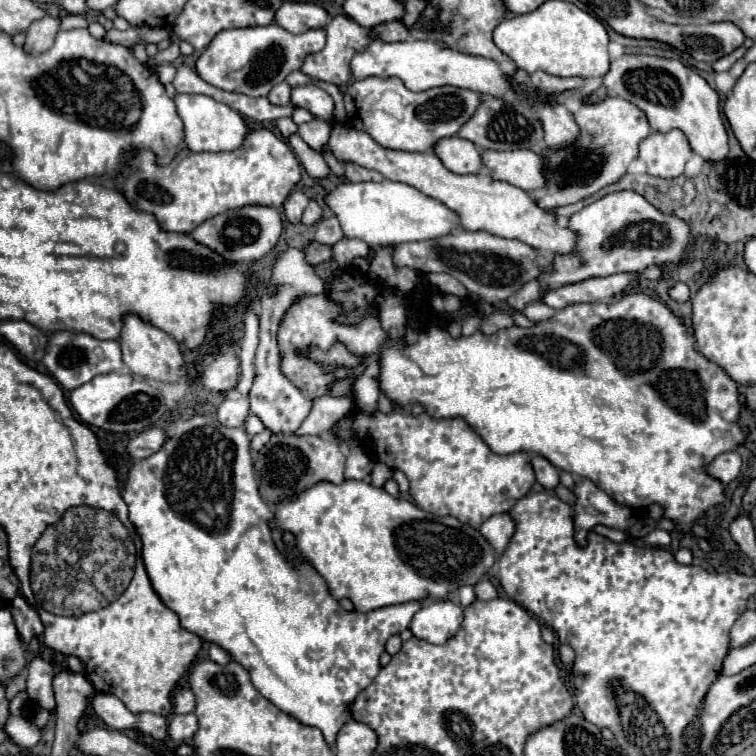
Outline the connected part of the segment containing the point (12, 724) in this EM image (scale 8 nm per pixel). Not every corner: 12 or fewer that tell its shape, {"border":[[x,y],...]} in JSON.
{"border":[[11,714],[5,732],[25,748],[41,740],[41,730],[25,716]]}

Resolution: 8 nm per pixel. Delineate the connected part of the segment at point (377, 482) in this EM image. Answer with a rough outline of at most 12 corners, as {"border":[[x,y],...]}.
{"border":[[377,462],[371,472],[371,484],[381,488],[391,470]]}

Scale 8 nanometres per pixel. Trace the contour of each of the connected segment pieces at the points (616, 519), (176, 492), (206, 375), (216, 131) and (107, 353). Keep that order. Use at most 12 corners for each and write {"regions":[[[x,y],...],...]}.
{"regions":[[[591,480],[575,486],[575,538],[595,524],[627,530],[631,508],[615,504]],[[177,420],[121,488],[181,626],[325,742],[423,602],[341,610],[251,440]],[[229,344],[197,364],[199,384],[231,390],[239,360]],[[177,94],[185,144],[231,152],[247,138],[245,120],[201,94]],[[53,332],[43,364],[67,390],[125,368],[115,340]]]}

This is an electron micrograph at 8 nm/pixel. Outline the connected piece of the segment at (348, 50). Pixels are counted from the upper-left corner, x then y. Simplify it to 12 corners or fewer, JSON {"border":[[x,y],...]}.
{"border":[[341,14],[325,26],[327,44],[307,56],[303,72],[345,86],[351,58],[373,40]]}

